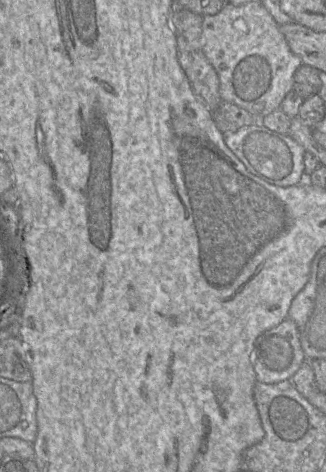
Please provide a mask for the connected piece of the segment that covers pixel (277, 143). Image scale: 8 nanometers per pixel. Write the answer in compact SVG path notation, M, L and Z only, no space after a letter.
M256 120L231 133L224 133L224 142L251 174L277 186L287 187L300 183L304 173L305 149L290 135L270 130Z

